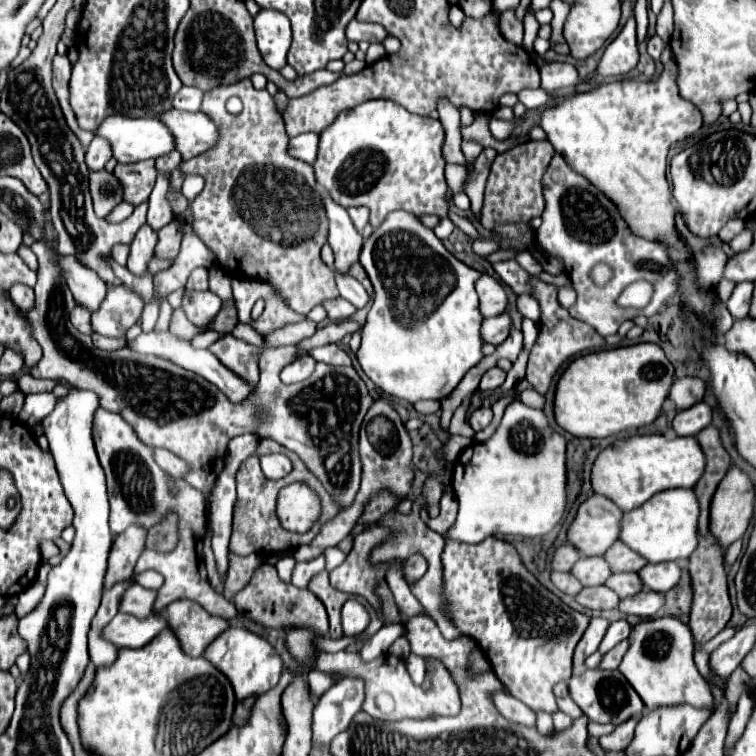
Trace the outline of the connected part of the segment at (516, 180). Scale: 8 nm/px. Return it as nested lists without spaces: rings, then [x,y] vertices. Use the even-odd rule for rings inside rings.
[[[530,140],[496,155],[486,183],[484,205],[480,209],[480,221],[484,223],[486,229],[492,229],[498,223],[518,223],[518,221],[528,223],[530,219],[542,215],[546,205],[542,195],[542,177],[554,153],[556,151],[548,140]],[[526,149],[528,153],[524,153]]]

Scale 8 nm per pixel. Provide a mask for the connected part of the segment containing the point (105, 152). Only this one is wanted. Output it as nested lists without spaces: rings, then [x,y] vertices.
[[[94,135],[92,143],[88,145],[86,149],[86,163],[92,171],[98,171],[98,169],[104,169],[106,161],[112,157],[112,145],[104,139],[104,137],[98,137]]]

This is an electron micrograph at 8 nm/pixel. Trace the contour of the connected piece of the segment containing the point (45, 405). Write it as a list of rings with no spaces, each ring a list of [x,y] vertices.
[[[30,393],[26,395],[26,401],[24,401],[24,407],[22,411],[18,413],[18,419],[24,421],[26,425],[34,427],[38,425],[48,413],[52,413],[56,405],[56,399],[52,393]]]

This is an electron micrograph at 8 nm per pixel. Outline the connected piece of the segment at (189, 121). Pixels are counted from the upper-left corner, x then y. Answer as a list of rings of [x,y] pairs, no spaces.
[[[174,109],[168,111],[168,115],[158,115],[158,119],[164,119],[168,129],[176,135],[176,149],[184,159],[202,155],[220,139],[218,125],[204,113],[186,113]]]

